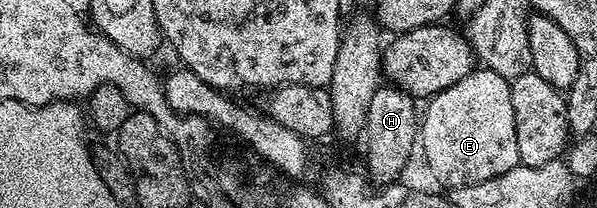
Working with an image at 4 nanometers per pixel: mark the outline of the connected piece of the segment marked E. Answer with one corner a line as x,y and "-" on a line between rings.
477,67
472,73
459,79
459,83
451,83
451,87
428,98
426,105
429,106
423,109
419,117
419,153
421,149
430,175
439,184
445,185
446,190
495,179
521,164
519,143
515,139
515,110
511,108
509,86
510,82
495,71

